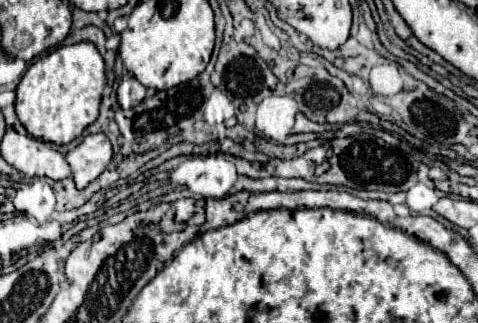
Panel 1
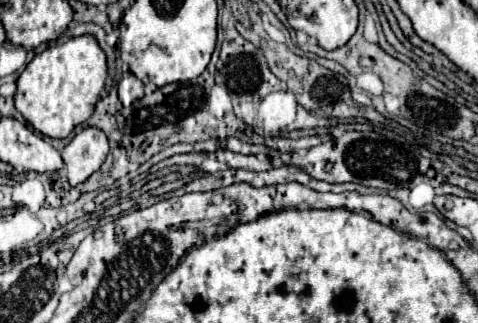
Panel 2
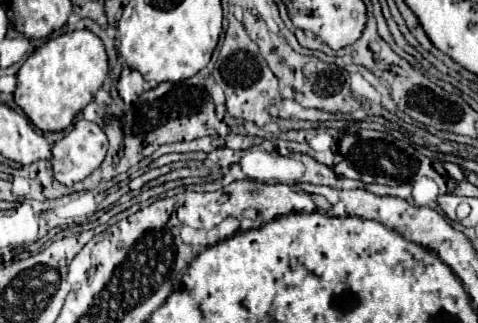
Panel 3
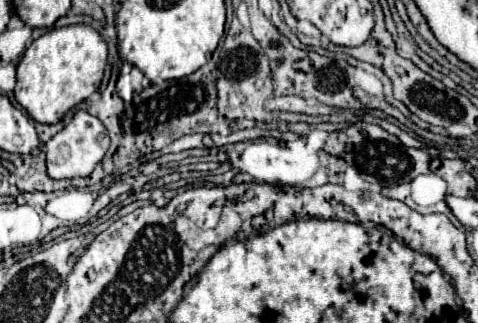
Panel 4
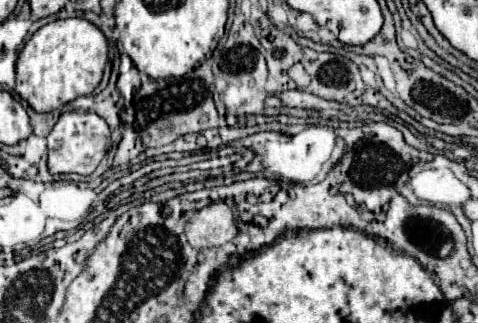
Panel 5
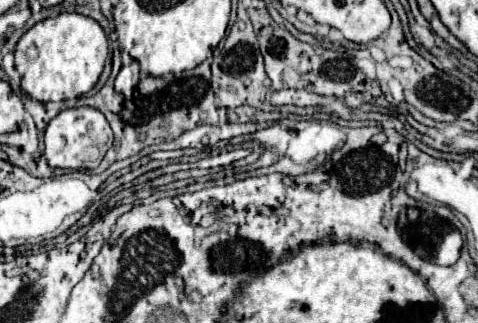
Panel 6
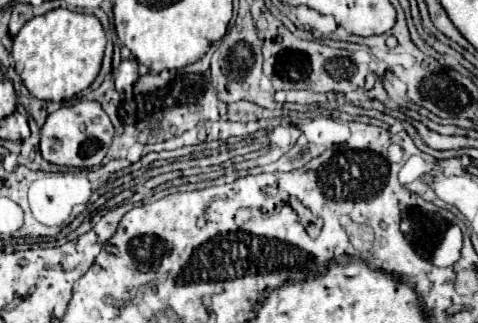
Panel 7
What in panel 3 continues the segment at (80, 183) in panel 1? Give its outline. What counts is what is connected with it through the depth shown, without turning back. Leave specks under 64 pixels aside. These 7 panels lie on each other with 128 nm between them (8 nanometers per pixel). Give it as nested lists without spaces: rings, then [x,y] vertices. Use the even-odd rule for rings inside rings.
[[[78,120],[70,134],[52,146],[54,176],[64,186],[72,186],[90,176],[104,160],[108,138],[102,128],[88,120]]]

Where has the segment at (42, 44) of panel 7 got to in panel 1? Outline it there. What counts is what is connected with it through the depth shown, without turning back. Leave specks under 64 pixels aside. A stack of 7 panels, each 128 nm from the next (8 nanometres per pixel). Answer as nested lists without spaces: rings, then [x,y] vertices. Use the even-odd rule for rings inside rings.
[[[92,42],[60,46],[36,60],[16,88],[16,114],[26,132],[38,140],[68,144],[76,140],[96,118],[106,86],[104,60]]]

